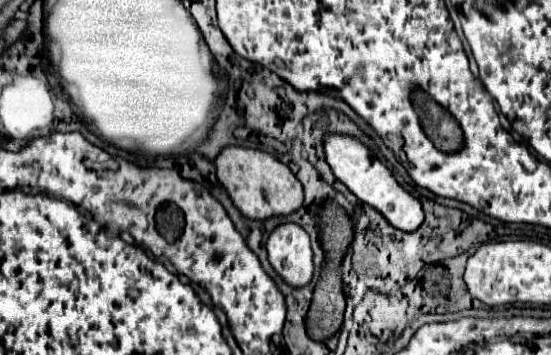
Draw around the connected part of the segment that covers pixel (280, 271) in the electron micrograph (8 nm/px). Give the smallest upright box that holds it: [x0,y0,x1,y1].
[268,224,314,288]

